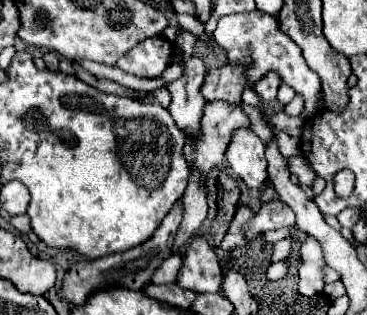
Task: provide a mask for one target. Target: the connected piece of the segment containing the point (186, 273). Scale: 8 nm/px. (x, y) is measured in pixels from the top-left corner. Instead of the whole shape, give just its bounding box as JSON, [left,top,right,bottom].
[177,238,223,294]

